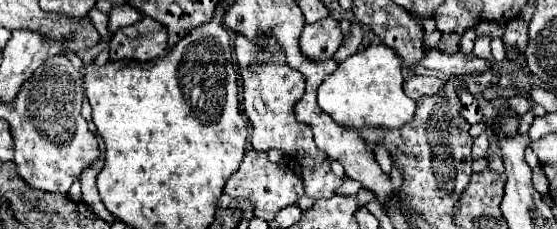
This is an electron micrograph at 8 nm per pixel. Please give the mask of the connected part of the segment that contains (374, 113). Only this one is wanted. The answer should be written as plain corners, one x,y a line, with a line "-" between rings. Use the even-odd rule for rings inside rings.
385,44
369,46
337,66
337,70
323,80
317,92
319,108
337,124
361,132
363,128
403,128
415,114
415,100
403,92
403,64
395,50

